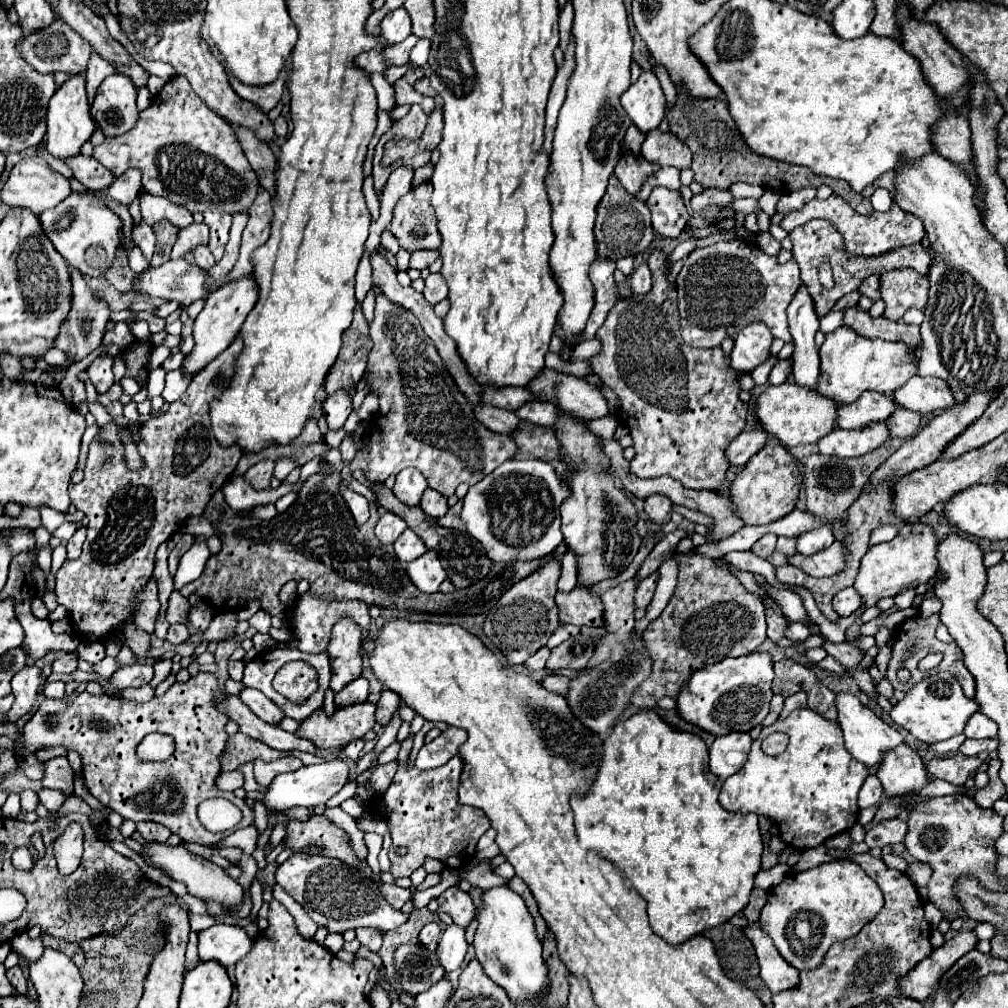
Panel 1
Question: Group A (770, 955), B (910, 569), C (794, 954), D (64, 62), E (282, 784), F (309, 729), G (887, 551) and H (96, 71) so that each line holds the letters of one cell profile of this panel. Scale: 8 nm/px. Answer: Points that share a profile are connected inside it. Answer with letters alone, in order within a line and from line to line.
A
B G
C
D
E
F
H

